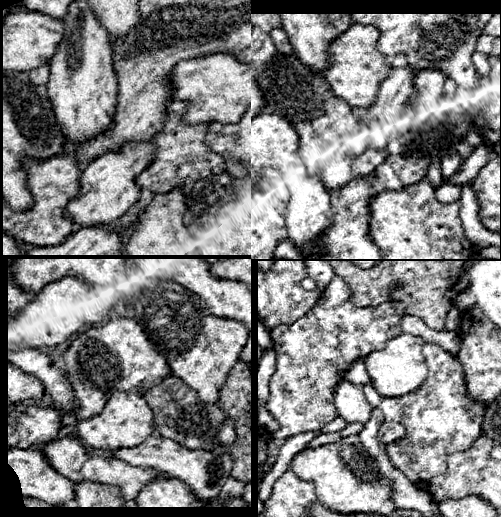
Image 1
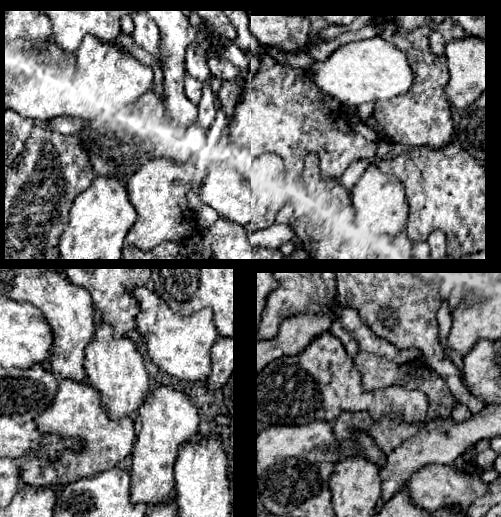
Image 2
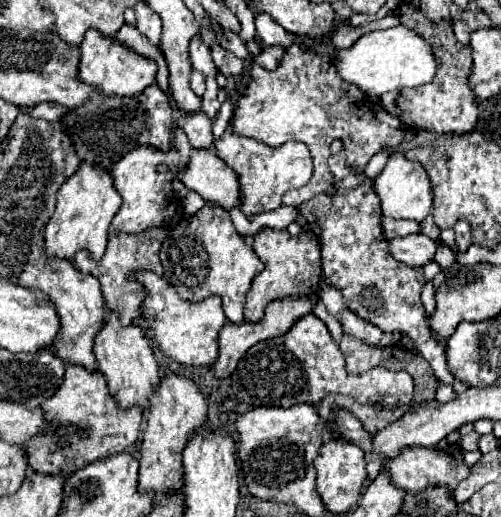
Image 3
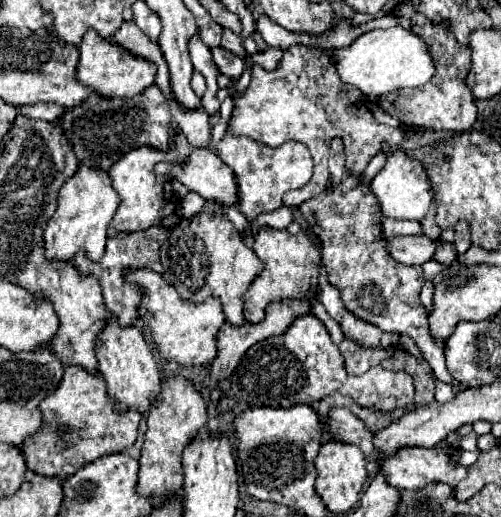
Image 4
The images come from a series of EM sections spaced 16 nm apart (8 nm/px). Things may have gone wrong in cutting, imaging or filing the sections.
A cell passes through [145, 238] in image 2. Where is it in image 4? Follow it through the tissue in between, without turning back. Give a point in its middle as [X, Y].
[147, 200]

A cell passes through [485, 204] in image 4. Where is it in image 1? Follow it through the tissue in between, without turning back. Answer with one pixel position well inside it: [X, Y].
[440, 419]

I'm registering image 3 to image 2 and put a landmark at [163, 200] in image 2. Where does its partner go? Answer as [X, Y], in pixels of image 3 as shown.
[149, 186]

